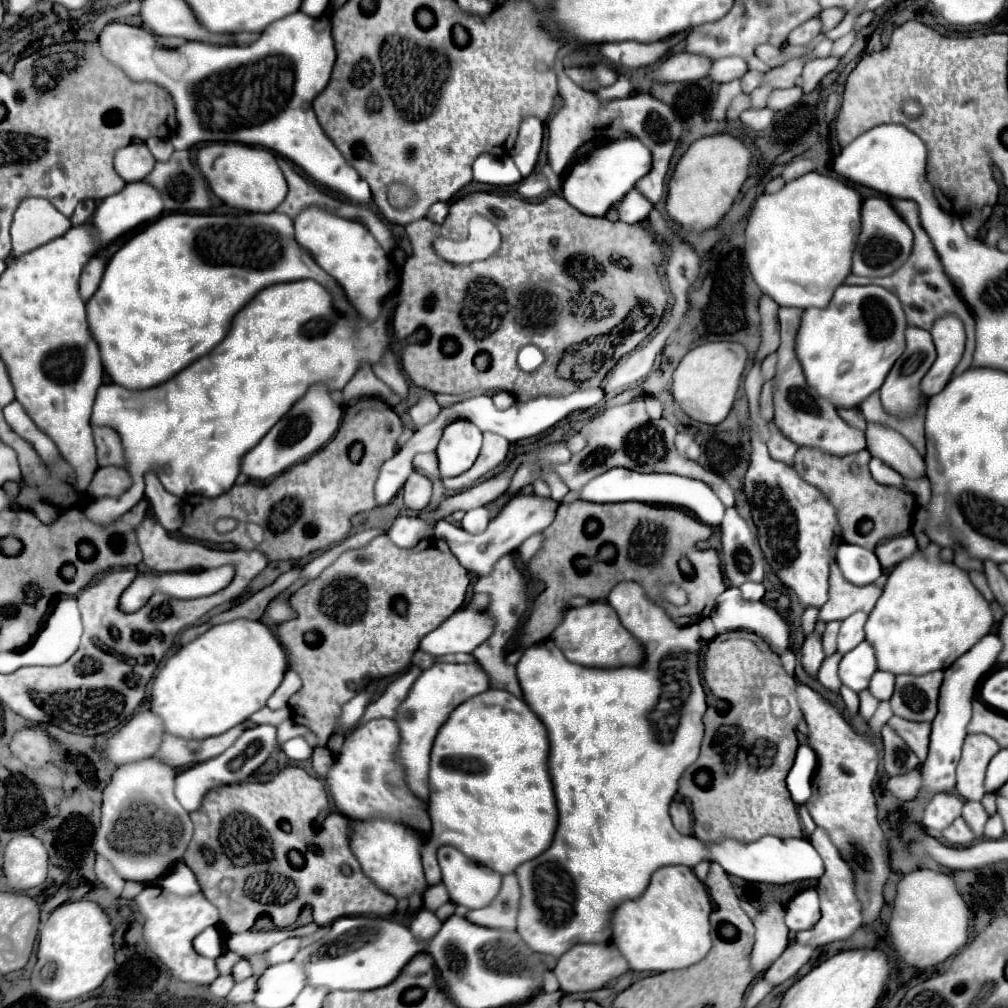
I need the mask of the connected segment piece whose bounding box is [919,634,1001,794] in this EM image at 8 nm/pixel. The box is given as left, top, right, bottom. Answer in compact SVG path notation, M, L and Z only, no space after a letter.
M995 634L983 636L969 652L959 656L947 670L945 680L939 690L939 712L933 720L931 742L927 760L919 766L921 774L921 790L931 794L951 794L955 792L955 768L961 756L961 746L967 736L965 728L971 720L971 700L979 680L997 664L997 654L1001 652L1001 640Z

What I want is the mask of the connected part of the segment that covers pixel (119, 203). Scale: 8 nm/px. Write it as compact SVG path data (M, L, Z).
M131 182L125 184L125 188L113 196L107 196L105 200L101 200L101 204L97 206L95 214L93 214L93 226L97 230L97 244L99 248L105 248L109 242L113 242L117 236L141 226L143 222L151 222L155 220L159 214L163 212L163 204L161 204L161 196L159 192L149 186L147 182Z

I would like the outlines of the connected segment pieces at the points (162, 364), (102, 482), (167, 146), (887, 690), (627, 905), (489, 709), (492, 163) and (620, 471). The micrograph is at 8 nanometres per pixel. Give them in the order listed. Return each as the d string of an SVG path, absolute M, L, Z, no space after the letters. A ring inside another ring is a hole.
M163 214L145 230L135 234L107 264L99 290L87 302L89 332L95 338L105 372L115 384L125 388L157 386L193 360L211 352L229 330L233 316L261 288L277 282L311 278L333 294L333 304L343 316L353 316L355 308L343 296L343 288L333 280L303 248L295 242L293 222L285 214L243 214L243 216L209 216L209 214Z
M105 466L99 468L93 476L93 482L87 488L87 494L91 498L99 498L99 496L119 496L121 492L125 492L125 488L131 484L129 474L123 468L117 466Z
M149 138L147 146L149 146L149 150L157 162L165 162L173 154L173 146L171 146L169 138Z
M875 672L869 682L869 692L877 700L889 700L889 696L893 694L893 684L895 684L895 676L891 672Z
M663 866L655 872L649 890L645 890L639 898L623 902L617 912L613 914L613 938L619 952L625 956L633 970L647 970L647 972L667 972L687 968L705 958L711 950L711 936L709 936L709 896L705 884L697 880L689 866Z
M489 688L483 694L477 694L477 696L469 698L467 702L459 704L451 712L447 722L439 728L437 738L433 742L433 750L431 750L431 768L429 768L429 790L431 790L431 794L429 794L429 802L427 802L429 818L431 818L431 838L437 840L439 846L445 846L445 844L453 846L459 852L463 852L469 860L483 864L483 866L499 872L499 874L513 874L519 864L537 858L551 844L553 832L557 828L557 806L555 806L555 796L553 796L553 784L551 784L551 778L549 778L549 772L547 772L547 754L549 754L549 742L547 742L545 726L541 724L541 720L529 710L529 706L521 698L509 694L507 690Z
M481 154L473 164L473 180L493 186L509 186L521 182L521 172L509 156L491 156Z
M611 468L607 472L603 472L601 476L595 476L579 492L579 498L589 500L589 502L603 502L603 504L635 500L635 502L645 502L645 504L663 504L663 506L685 508L711 528L721 526L723 512L725 512L725 506L721 504L721 500L717 500L715 492L701 480L693 480L693 478L685 478L685 476L677 476L677 474L641 474L641 472L627 470L627 468Z

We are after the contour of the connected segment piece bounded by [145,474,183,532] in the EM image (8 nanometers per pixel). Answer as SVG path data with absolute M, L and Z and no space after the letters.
M147 474L145 476L145 496L149 498L151 510L157 516L157 520L163 524L165 530L175 532L179 530L179 526L183 524L183 516L181 516L181 498L169 494L161 482L157 480L155 474Z

